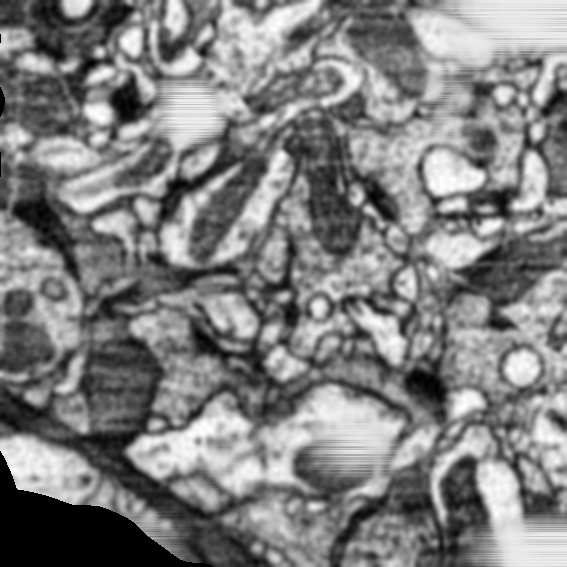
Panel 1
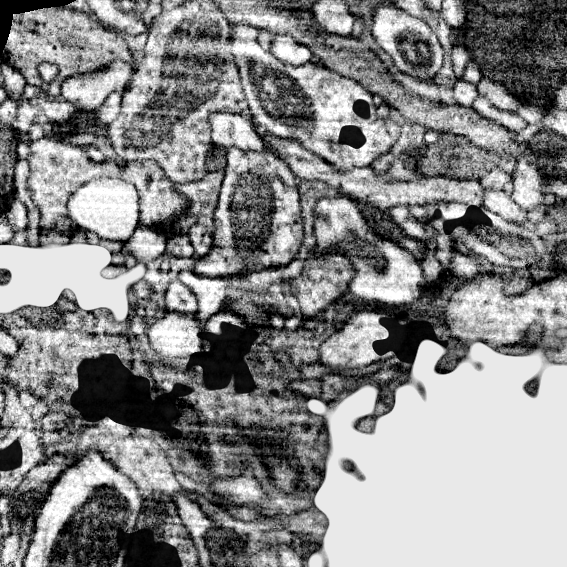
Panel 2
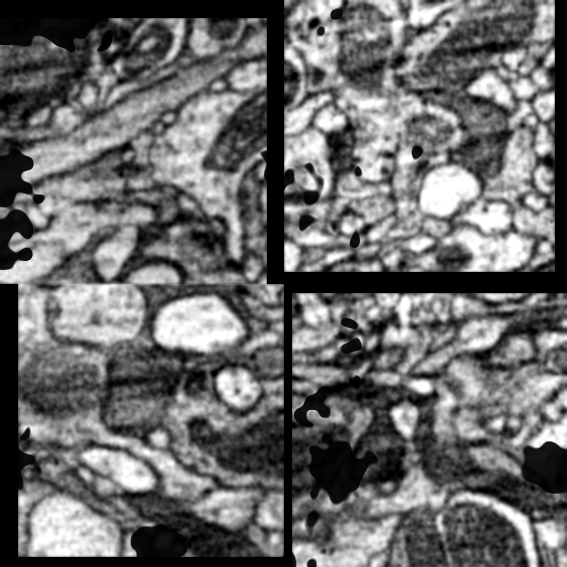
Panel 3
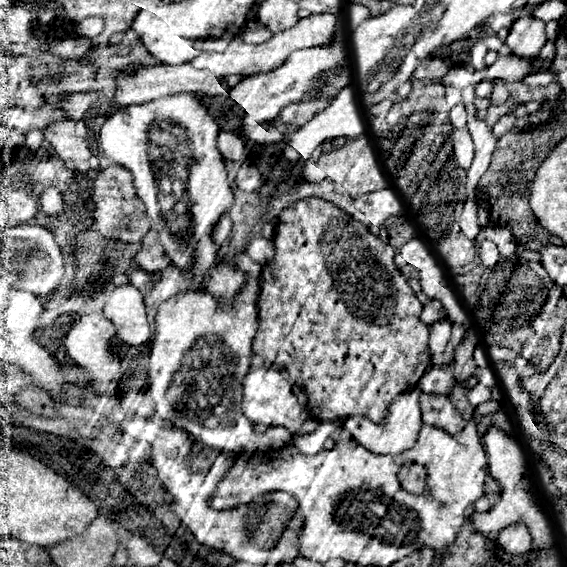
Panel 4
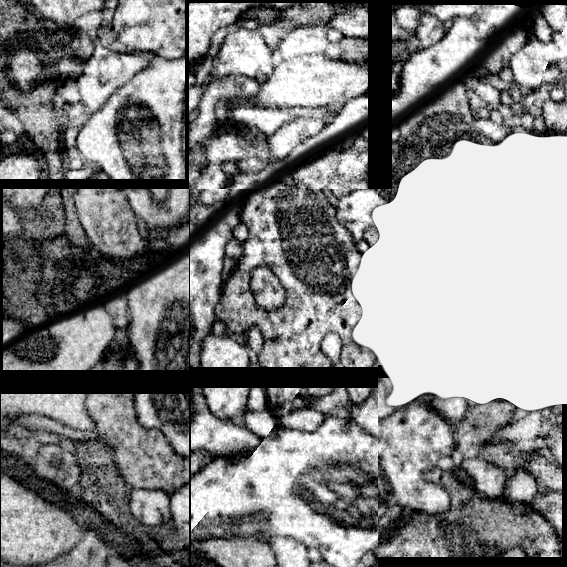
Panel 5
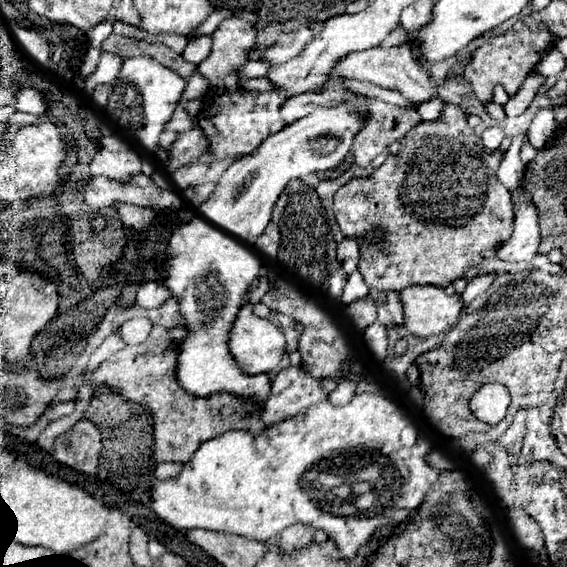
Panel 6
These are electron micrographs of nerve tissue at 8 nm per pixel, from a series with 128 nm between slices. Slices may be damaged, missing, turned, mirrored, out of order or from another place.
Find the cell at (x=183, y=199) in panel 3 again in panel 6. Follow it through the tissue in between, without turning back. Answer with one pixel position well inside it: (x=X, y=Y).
(x=190, y=146)

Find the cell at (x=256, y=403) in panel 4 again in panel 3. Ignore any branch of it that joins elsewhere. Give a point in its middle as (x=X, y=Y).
(x=196, y=323)

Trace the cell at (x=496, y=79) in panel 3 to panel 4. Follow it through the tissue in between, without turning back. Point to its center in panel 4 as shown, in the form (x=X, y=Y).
(x=319, y=31)

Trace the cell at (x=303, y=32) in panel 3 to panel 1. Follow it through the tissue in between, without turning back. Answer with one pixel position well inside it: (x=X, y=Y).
(x=401, y=77)

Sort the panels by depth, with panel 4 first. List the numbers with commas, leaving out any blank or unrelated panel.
4, 5, 6, 1, 2, 3

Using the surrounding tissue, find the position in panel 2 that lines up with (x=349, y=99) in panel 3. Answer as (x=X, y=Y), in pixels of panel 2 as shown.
(x=205, y=111)

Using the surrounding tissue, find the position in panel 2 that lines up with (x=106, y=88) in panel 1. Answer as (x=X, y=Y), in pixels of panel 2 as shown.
(x=487, y=137)

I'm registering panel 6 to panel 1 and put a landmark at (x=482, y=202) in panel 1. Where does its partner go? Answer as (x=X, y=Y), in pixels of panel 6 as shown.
(x=477, y=251)

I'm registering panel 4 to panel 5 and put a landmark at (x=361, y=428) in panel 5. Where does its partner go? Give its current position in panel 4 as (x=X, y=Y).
(x=377, y=442)

